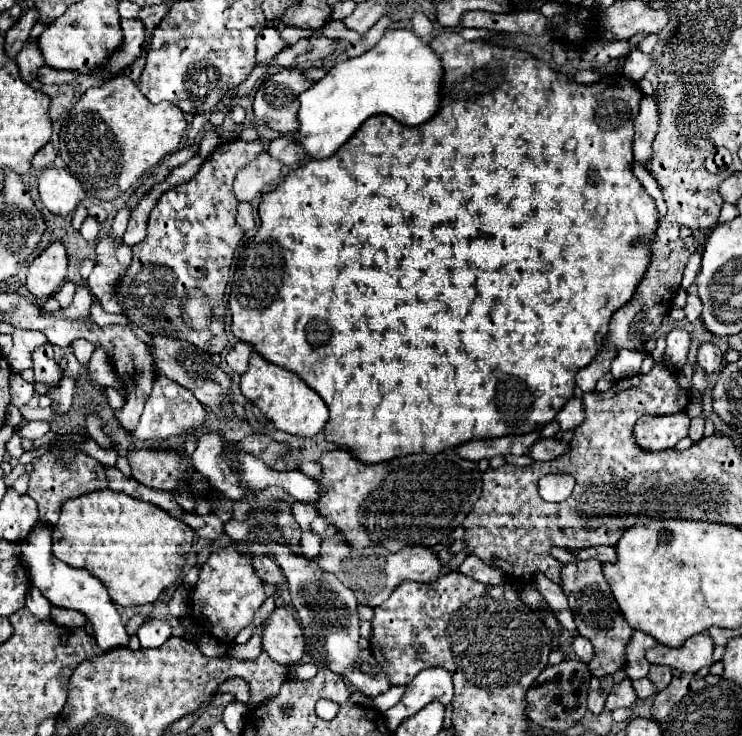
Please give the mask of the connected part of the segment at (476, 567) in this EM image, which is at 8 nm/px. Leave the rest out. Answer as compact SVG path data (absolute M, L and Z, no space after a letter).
M468 556L462 564L460 564L460 574L468 576L468 578L474 578L482 584L502 584L506 582L506 578L502 576L502 572L498 568L490 568L486 566L480 558L476 556Z

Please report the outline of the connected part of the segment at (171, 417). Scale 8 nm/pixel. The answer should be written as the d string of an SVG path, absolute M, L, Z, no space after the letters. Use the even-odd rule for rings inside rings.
M158 376L158 378L154 378L152 394L146 402L144 414L142 414L140 424L134 434L138 440L150 440L150 438L166 440L170 436L186 436L186 432L196 430L202 424L204 424L204 406L190 394L190 390L176 386L176 382L172 382L170 378Z

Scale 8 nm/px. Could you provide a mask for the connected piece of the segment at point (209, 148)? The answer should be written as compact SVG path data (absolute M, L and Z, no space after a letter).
M210 130L210 132L206 132L206 134L204 134L204 138L202 138L202 144L200 144L198 154L204 154L204 158L208 158L208 156L216 150L216 146L218 146L218 144L220 144L218 134L216 134L214 130Z

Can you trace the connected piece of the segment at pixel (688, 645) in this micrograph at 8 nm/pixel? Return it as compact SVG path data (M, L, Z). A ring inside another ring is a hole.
M706 632L696 634L688 638L680 648L668 648L662 644L656 644L654 648L646 650L646 660L650 664L662 664L676 668L678 672L698 672L700 668L712 666L712 638L708 638Z

